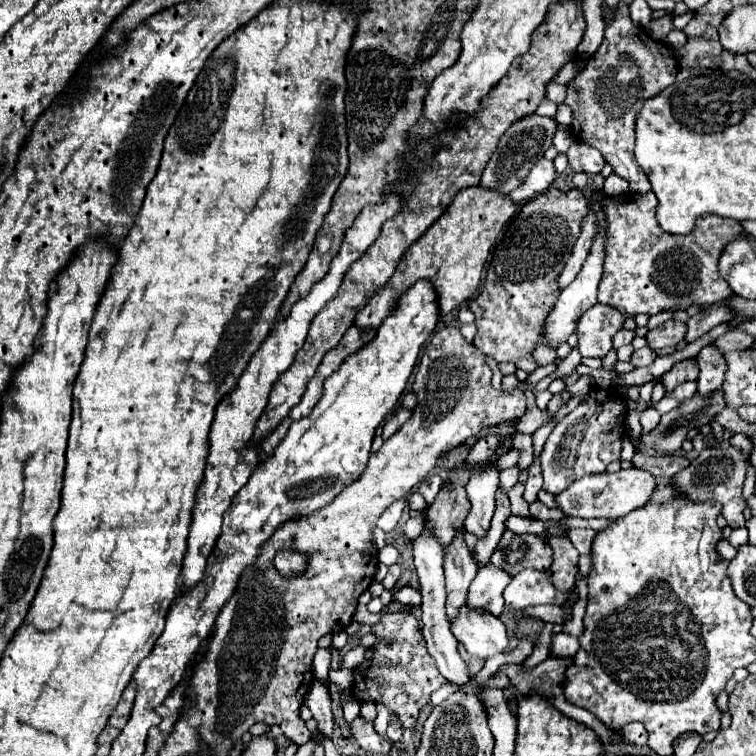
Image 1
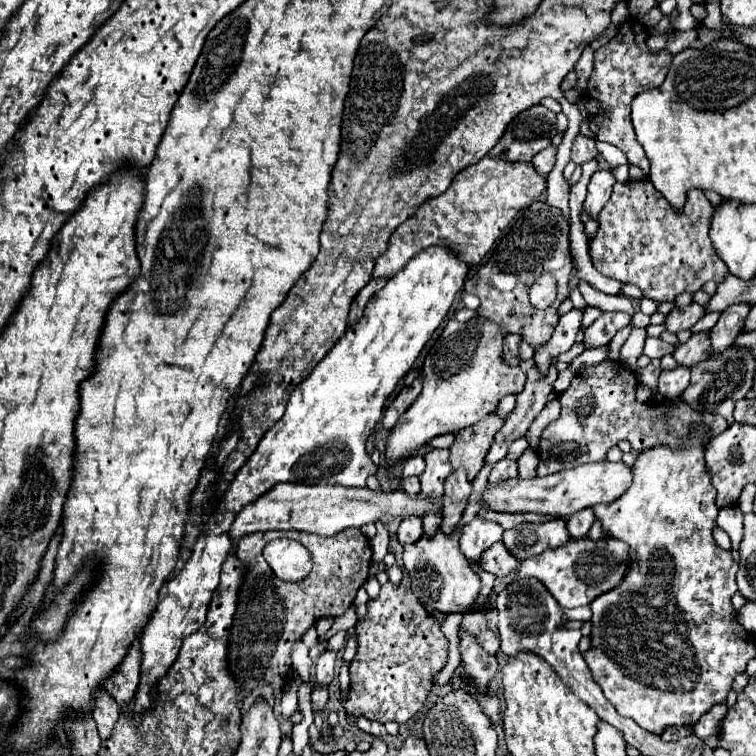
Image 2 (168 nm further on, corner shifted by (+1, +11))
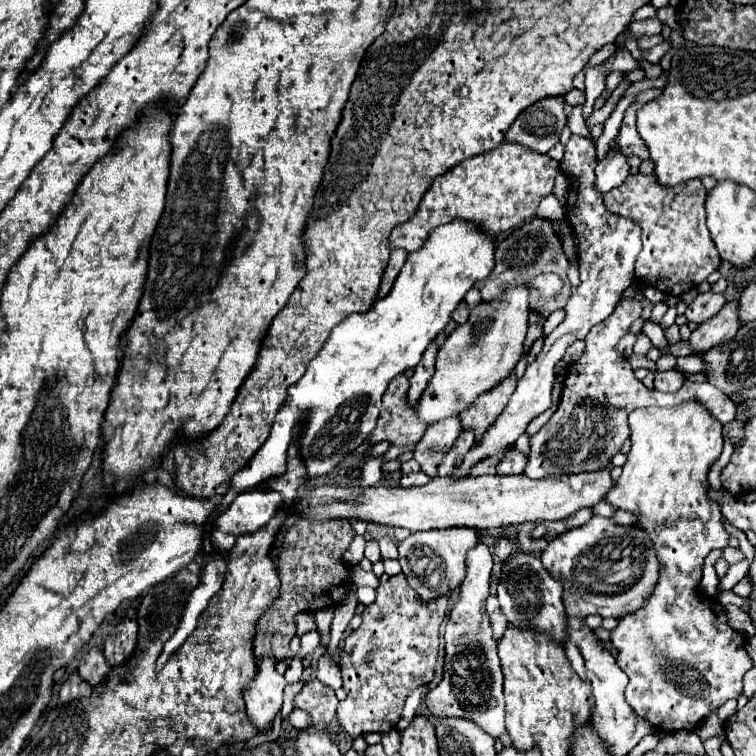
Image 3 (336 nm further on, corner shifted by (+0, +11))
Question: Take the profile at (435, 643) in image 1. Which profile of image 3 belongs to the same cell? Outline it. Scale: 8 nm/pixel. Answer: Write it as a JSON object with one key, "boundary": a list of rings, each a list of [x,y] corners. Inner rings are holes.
{"boundary":[[[451,416],[447,420],[431,424],[425,430],[423,438],[417,444],[415,460],[421,464],[421,470],[427,476],[435,478],[435,468],[439,466],[439,460],[443,460],[443,456],[451,450],[451,444],[455,444],[459,432],[461,432],[459,416]]]}

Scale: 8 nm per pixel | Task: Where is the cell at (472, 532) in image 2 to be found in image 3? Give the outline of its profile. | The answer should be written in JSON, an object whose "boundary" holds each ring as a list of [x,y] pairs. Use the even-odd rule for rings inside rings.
{"boundary":[[[477,542],[477,546],[467,552],[467,576],[465,576],[465,580],[461,584],[459,600],[453,606],[451,616],[449,616],[449,622],[447,622],[447,628],[445,628],[445,648],[447,648],[445,664],[443,664],[445,674],[443,674],[443,680],[439,682],[439,686],[427,692],[425,706],[427,706],[427,710],[433,716],[463,716],[463,718],[469,718],[469,720],[477,722],[485,732],[489,732],[491,736],[497,738],[497,736],[505,734],[505,722],[503,722],[503,718],[505,718],[505,702],[503,702],[501,660],[487,660],[487,658],[481,660],[483,646],[487,646],[487,652],[483,652],[483,654],[489,654],[489,648],[491,648],[491,654],[495,654],[495,650],[497,650],[497,646],[495,646],[495,642],[491,638],[489,616],[485,612],[485,600],[489,596],[491,568],[493,568],[491,548],[485,542]]]}

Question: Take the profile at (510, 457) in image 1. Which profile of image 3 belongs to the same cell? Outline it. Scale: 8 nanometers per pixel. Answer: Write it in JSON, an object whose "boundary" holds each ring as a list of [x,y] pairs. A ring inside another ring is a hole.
{"boundary":[[[445,528],[429,532],[413,532],[407,540],[399,544],[399,562],[403,574],[417,596],[427,602],[433,596],[443,596],[461,586],[465,576],[465,554],[477,544],[477,532],[473,528]]]}

